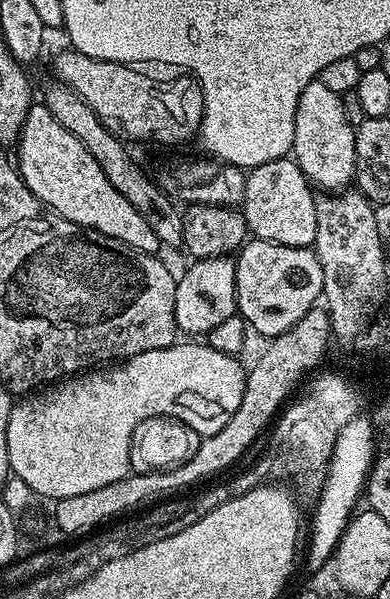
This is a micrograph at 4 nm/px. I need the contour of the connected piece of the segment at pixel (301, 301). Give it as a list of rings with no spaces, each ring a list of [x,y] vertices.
[[[253,238],[241,245],[234,268],[238,313],[252,331],[254,328],[264,338],[281,336],[288,328],[293,328],[295,322],[299,322],[299,318],[307,315],[322,299],[323,266],[319,266],[319,258],[312,247],[296,248]]]

